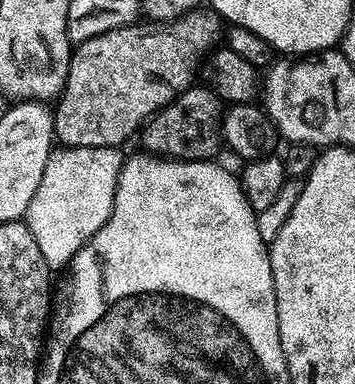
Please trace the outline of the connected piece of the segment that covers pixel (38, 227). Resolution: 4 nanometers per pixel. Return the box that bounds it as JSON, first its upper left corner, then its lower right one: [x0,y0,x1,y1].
[25,147,124,270]

